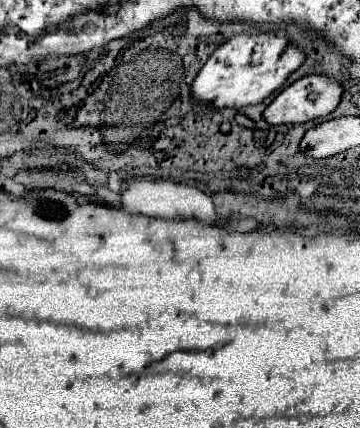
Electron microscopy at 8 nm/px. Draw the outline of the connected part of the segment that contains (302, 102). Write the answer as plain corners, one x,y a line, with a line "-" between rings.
307,75
307,77
299,79
299,81
295,81
291,87
283,89
273,99
273,103
269,103
269,107
263,111
263,119
271,127
277,127
277,125
301,125
301,123
307,123
307,121
315,121
319,117
329,115
339,105
341,93
343,93
343,87
337,81
333,81
329,77
323,77
323,75

